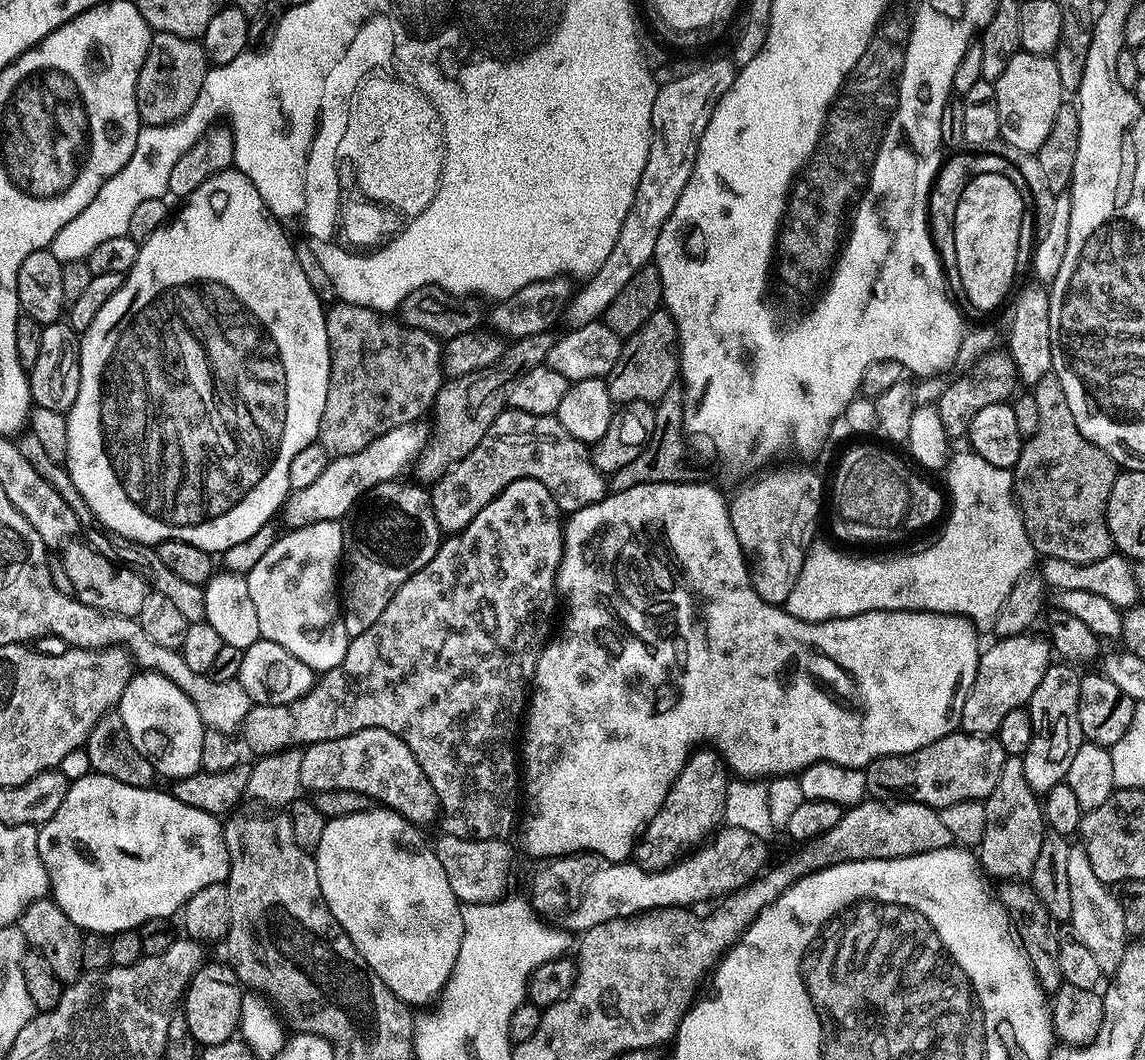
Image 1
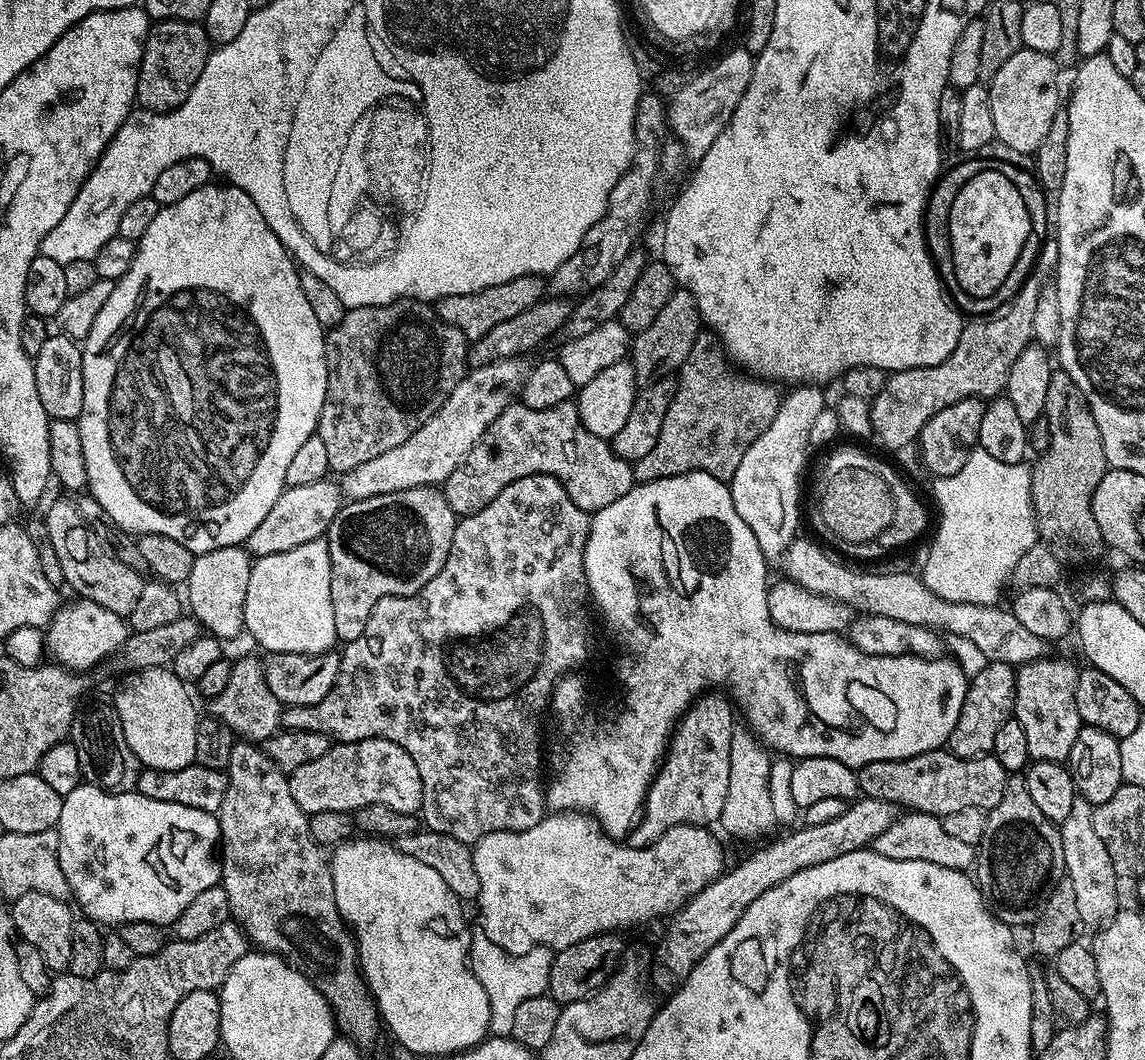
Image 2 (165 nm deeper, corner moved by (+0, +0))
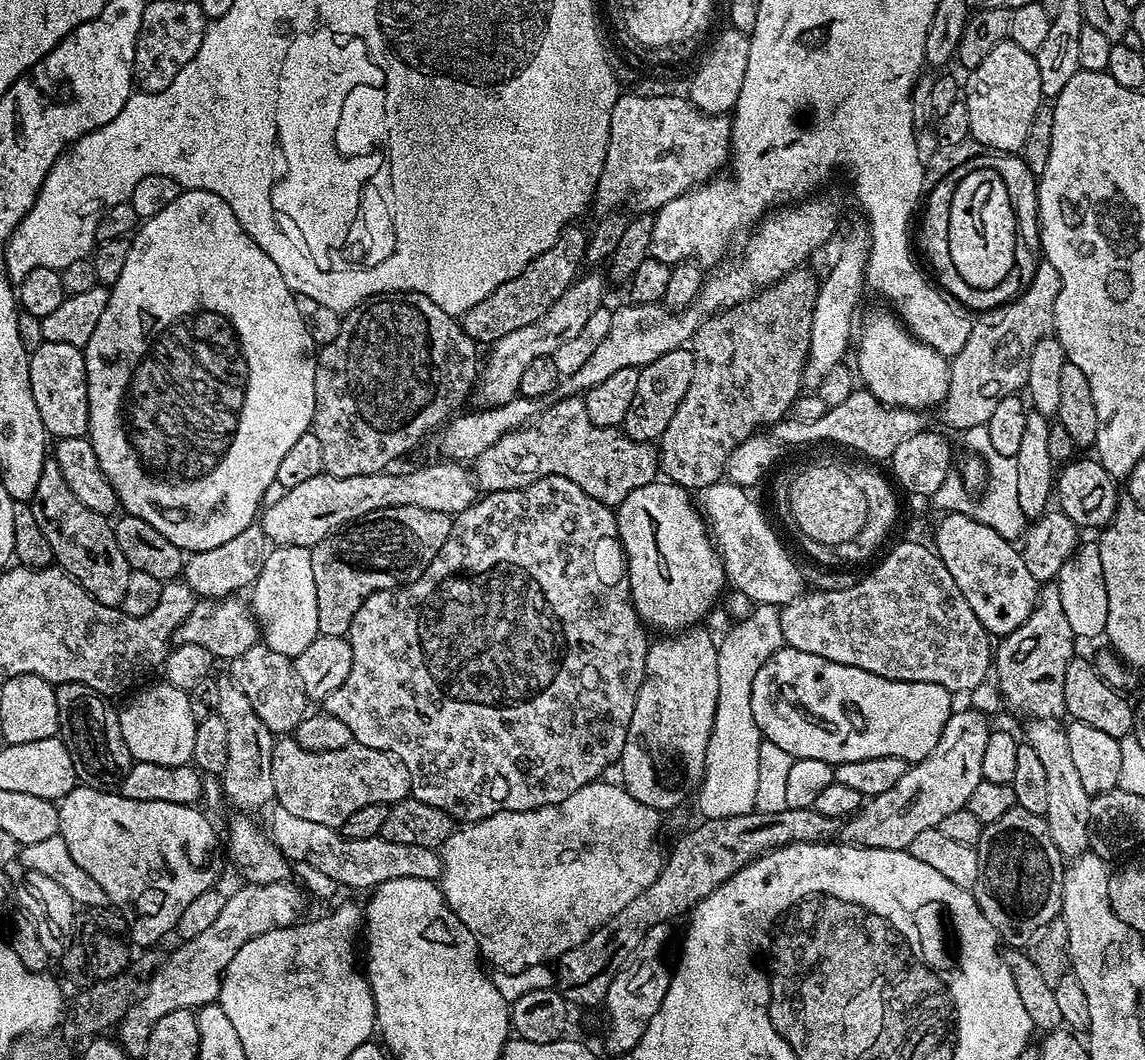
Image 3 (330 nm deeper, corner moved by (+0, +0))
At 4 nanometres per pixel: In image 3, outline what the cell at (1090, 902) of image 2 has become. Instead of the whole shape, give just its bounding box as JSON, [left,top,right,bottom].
[1026,719,1092,858]

